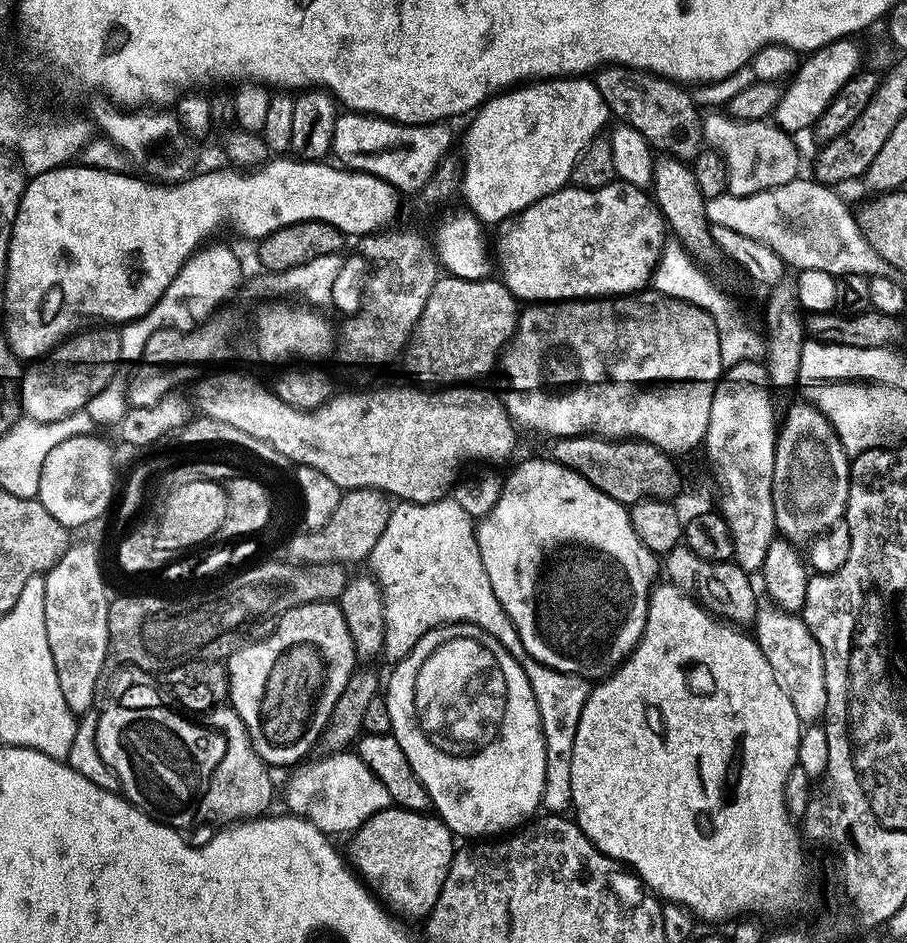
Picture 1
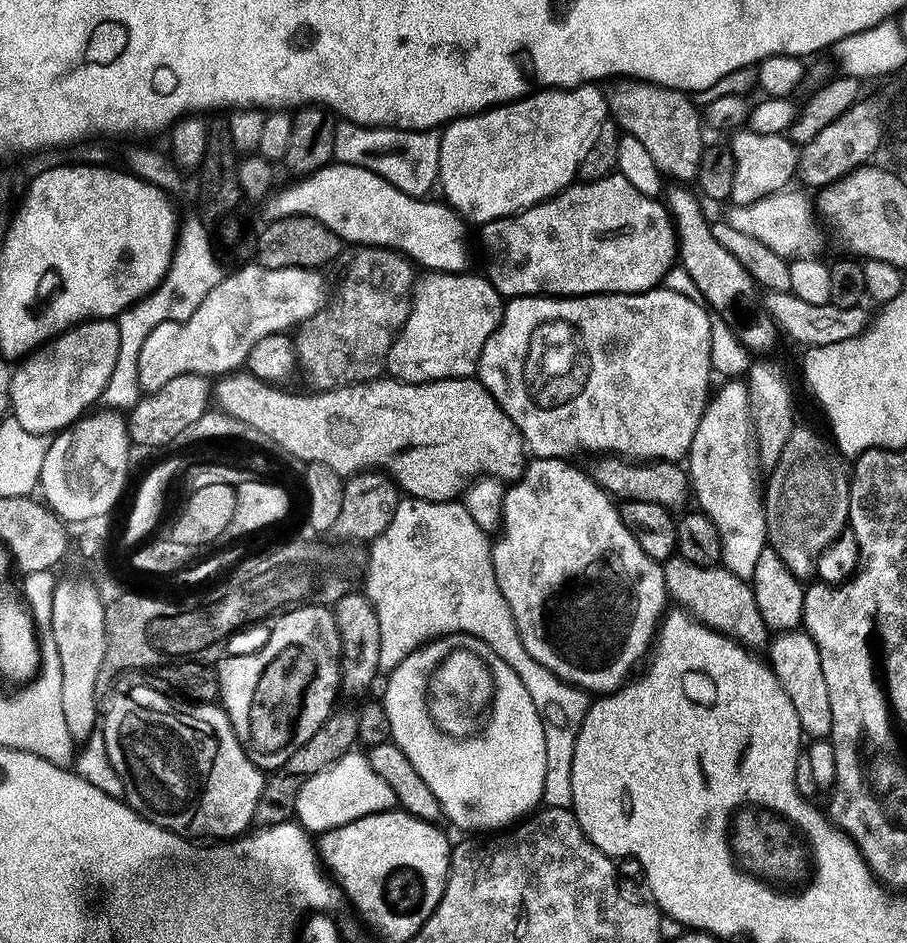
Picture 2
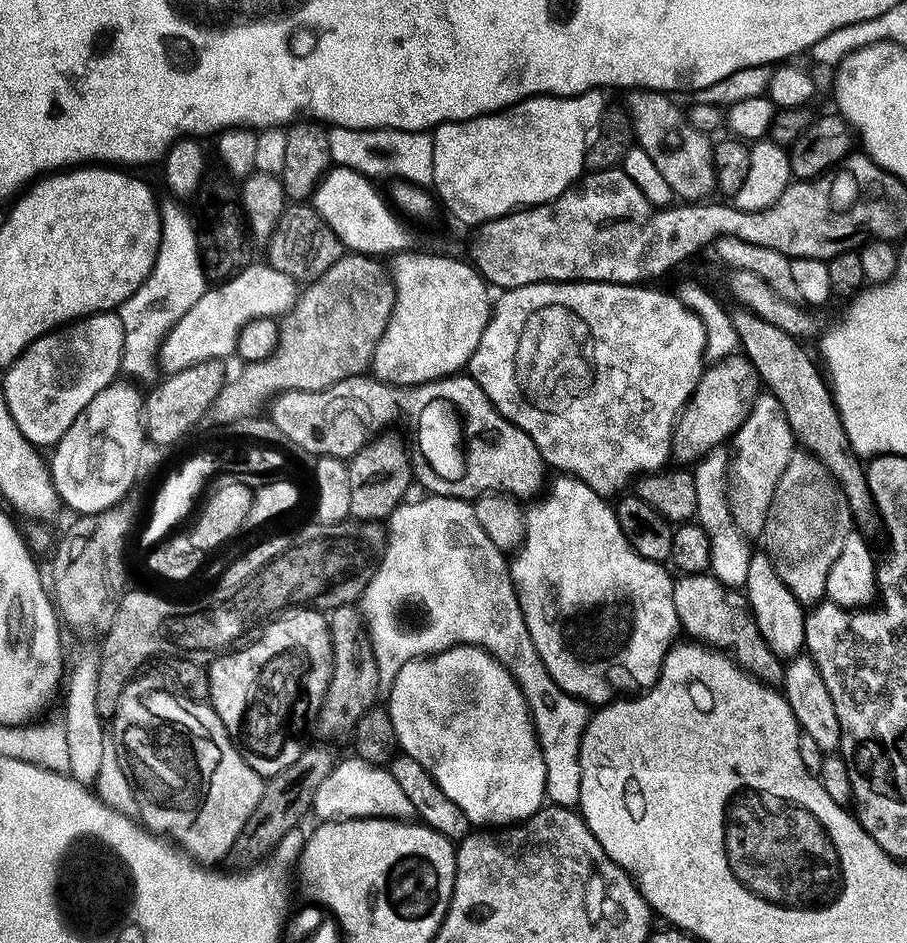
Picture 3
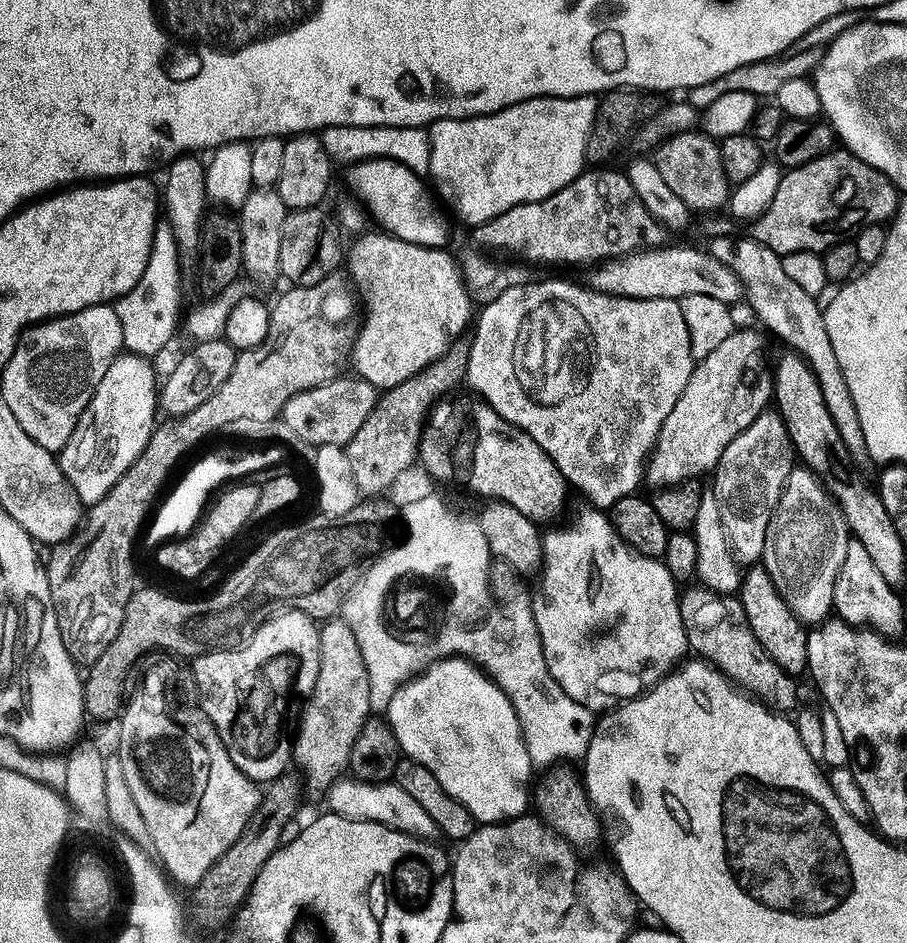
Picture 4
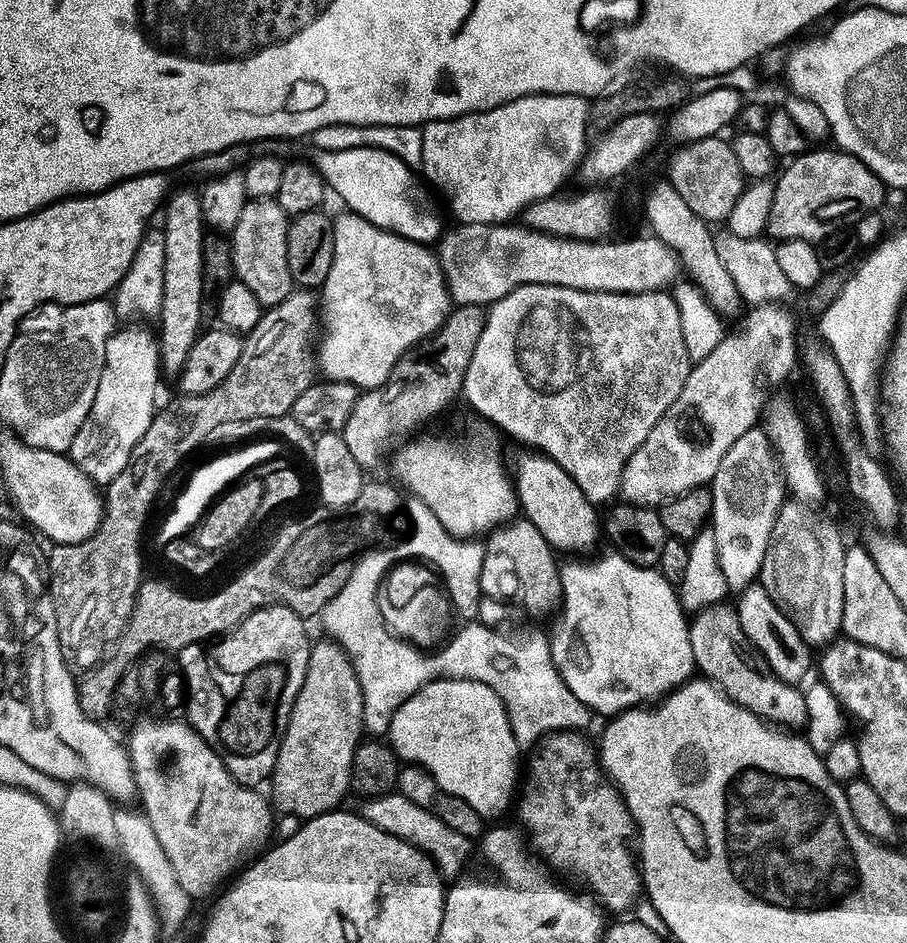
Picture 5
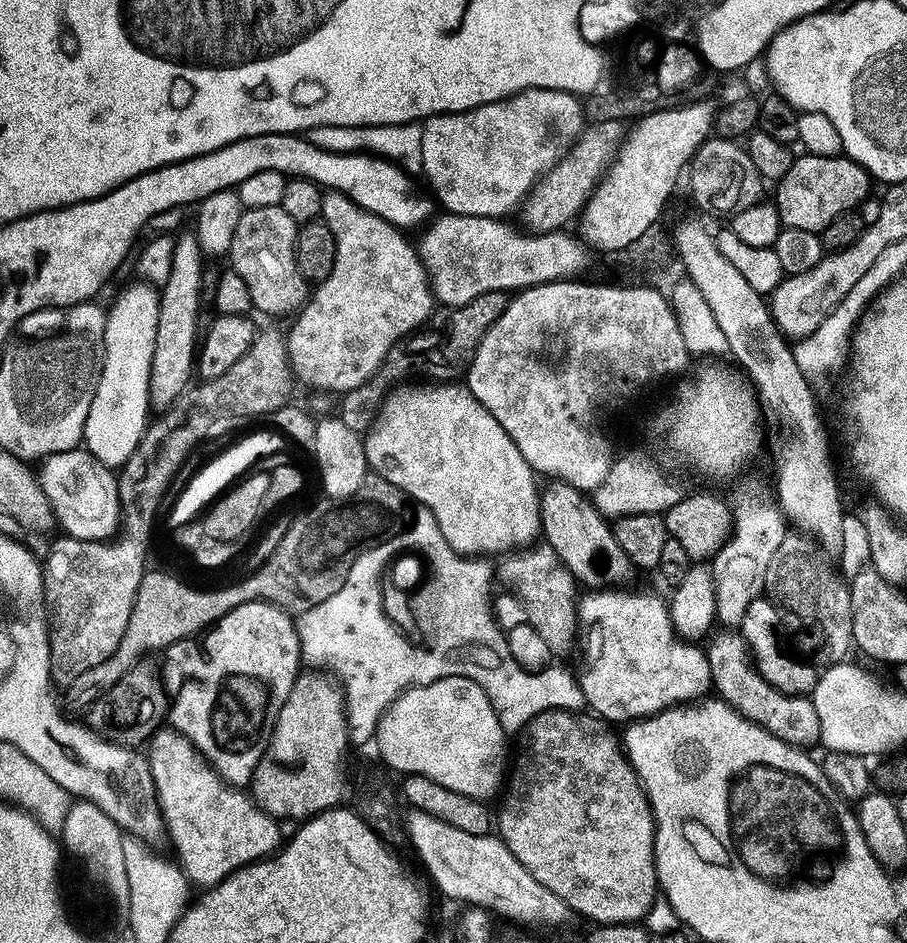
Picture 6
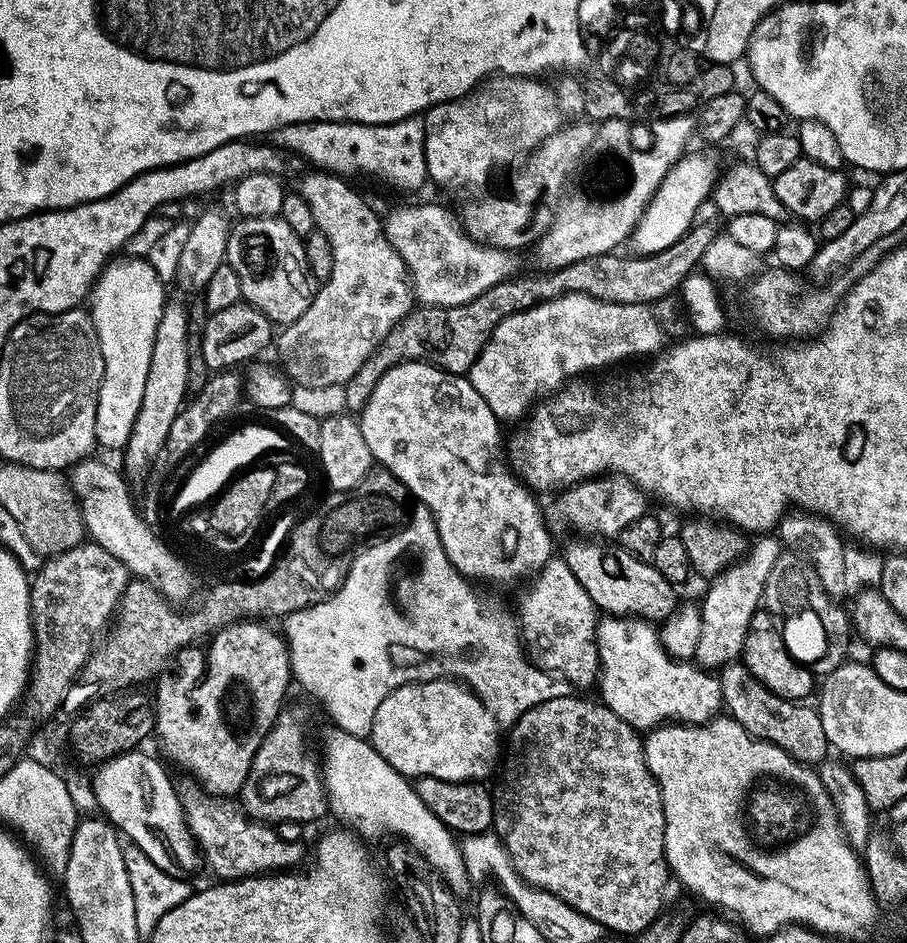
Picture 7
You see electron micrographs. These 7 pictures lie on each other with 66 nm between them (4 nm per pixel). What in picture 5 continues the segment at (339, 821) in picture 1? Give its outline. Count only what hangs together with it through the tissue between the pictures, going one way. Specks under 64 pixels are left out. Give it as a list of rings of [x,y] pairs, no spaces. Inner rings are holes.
[[[395,790],[385,796],[365,799],[361,804],[364,805],[358,808],[359,815],[374,826],[386,830],[386,834],[394,834],[398,838],[410,842],[416,848],[421,848],[436,863],[441,877],[449,878],[448,876],[452,876],[451,878],[456,878],[463,873],[460,871],[463,870],[468,855],[474,852],[473,841],[458,834],[458,830],[450,830],[450,826],[446,826],[446,822],[441,822],[437,816],[430,814],[430,810],[422,810],[422,806],[410,802],[410,798],[400,795]]]

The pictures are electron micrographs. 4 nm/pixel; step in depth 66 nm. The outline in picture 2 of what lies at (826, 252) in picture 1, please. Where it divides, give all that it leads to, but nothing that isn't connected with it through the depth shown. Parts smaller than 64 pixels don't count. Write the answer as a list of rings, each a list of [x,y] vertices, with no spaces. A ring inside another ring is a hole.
[[[787,188],[752,204],[731,205],[725,221],[732,229],[746,234],[787,260],[810,260],[819,257],[824,246],[815,207],[810,196]]]

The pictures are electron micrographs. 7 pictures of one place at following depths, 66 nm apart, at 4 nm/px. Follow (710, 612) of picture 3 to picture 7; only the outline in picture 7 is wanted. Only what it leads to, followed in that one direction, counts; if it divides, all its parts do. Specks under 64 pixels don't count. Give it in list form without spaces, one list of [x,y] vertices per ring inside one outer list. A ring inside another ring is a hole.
[[[742,662],[725,664],[719,669],[718,675],[727,715],[737,720],[748,735],[778,746],[800,764],[818,766],[823,760],[829,759],[830,745],[826,730],[819,711],[813,705],[811,708],[811,703],[778,698],[778,694],[766,690],[766,686],[762,686],[762,682],[758,682],[758,678],[754,678],[754,674],[750,674]]]

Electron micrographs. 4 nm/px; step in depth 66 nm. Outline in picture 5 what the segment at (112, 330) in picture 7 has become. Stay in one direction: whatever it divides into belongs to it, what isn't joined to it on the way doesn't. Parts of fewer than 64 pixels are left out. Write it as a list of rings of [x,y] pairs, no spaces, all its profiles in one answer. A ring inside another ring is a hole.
[[[142,328],[117,329],[108,337],[106,363],[99,379],[98,393],[86,422],[75,434],[69,459],[98,486],[106,486],[128,465],[138,442],[156,413],[156,390],[160,366],[159,343]]]

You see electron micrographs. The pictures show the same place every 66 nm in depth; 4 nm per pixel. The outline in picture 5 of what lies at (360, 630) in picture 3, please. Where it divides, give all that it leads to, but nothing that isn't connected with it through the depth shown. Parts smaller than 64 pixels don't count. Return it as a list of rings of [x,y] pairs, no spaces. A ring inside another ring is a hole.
[[[331,638],[323,639],[317,639],[310,650],[306,682],[302,682],[302,690],[298,690],[298,698],[290,710],[270,777],[270,800],[275,811],[299,816],[303,821],[335,812],[343,805],[340,803],[344,795],[350,792],[351,763],[365,729],[358,674],[340,645]]]

